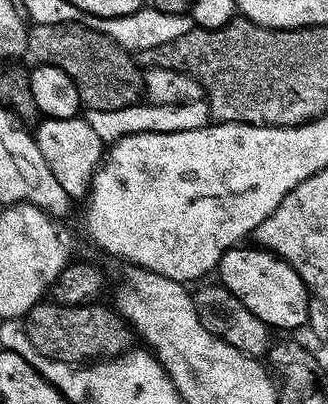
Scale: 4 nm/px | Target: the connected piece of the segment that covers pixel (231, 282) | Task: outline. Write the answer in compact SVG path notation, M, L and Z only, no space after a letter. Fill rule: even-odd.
M258 245L247 246L233 246L221 257L218 282L268 328L303 327L308 322L309 292L302 277L274 252Z

